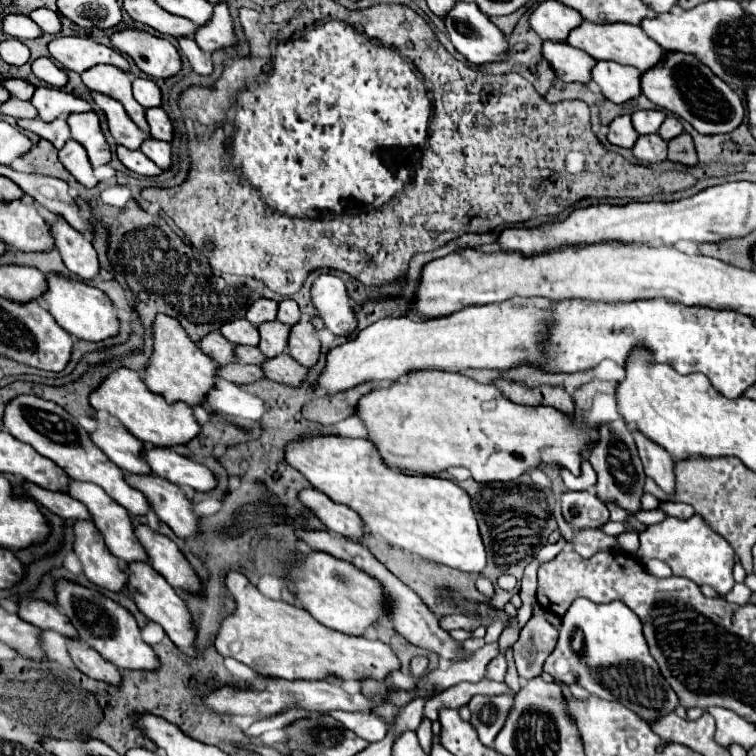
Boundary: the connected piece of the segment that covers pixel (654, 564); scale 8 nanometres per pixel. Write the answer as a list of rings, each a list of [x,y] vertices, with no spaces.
[[[649,560],[649,562],[645,564],[645,570],[649,570],[649,574],[653,572],[653,574],[657,574],[657,576],[671,576],[671,574],[673,574],[671,568],[669,568],[665,562],[661,562],[661,560]]]

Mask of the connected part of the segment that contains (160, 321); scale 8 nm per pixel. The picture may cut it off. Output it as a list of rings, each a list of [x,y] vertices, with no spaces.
[[[157,314],[153,320],[153,354],[143,368],[143,382],[151,392],[165,394],[167,402],[183,400],[189,406],[195,406],[215,384],[217,364],[199,350],[199,346],[187,338],[187,332],[181,328],[177,318],[167,314]]]

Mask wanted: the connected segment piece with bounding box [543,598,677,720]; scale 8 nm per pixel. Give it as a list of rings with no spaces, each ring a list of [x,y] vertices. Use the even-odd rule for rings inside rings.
[[[575,598],[561,620],[557,646],[543,664],[543,670],[549,672],[555,680],[561,680],[567,686],[579,684],[597,698],[611,702],[615,700],[639,714],[643,720],[655,720],[675,710],[677,696],[649,654],[641,622],[627,604],[621,600],[595,604],[587,598]],[[577,632],[581,634],[579,652],[573,646]]]

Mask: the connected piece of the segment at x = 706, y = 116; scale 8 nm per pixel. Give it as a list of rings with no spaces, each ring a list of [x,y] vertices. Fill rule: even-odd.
[[[665,52],[663,62],[641,74],[641,90],[653,104],[681,116],[701,134],[725,134],[735,130],[743,120],[741,98],[693,54]]]

